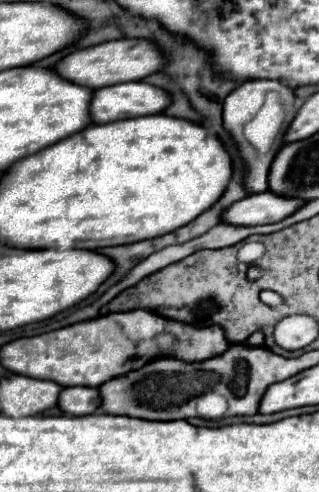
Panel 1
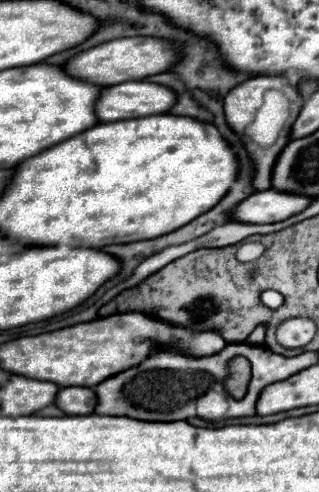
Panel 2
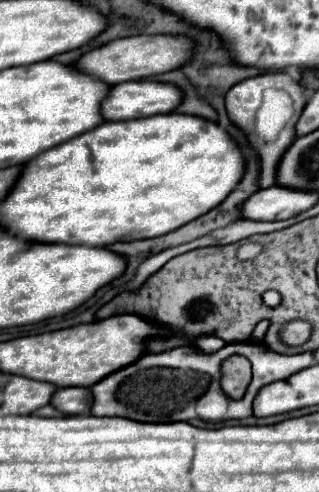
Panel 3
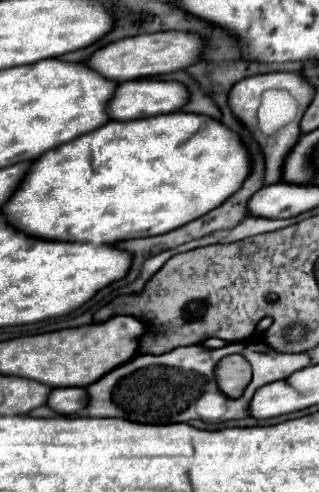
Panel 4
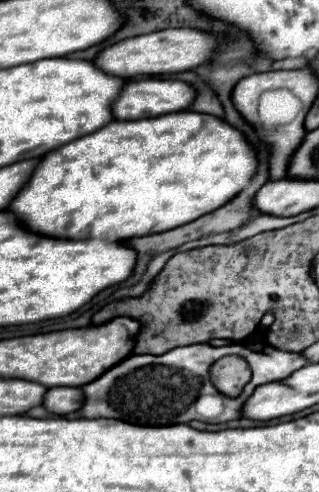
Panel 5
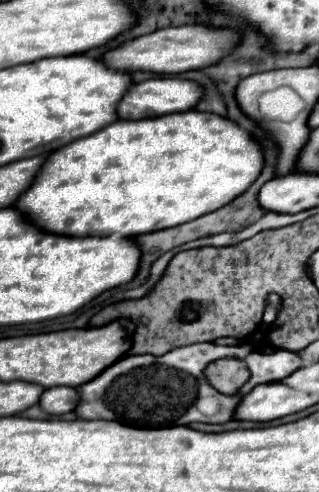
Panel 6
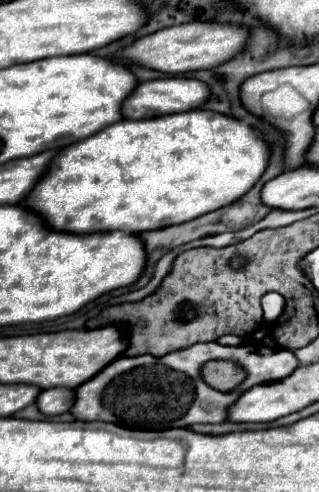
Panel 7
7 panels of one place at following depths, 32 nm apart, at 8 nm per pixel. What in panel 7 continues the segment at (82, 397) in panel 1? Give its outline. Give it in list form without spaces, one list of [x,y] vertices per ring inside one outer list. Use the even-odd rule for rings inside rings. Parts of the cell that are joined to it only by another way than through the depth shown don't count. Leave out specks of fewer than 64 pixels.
[[[50,388],[50,390],[42,390],[42,394],[38,396],[38,408],[42,414],[46,416],[58,416],[68,412],[76,402],[76,392],[70,388]]]

